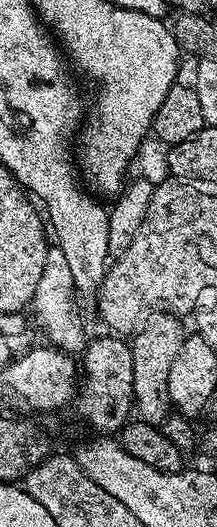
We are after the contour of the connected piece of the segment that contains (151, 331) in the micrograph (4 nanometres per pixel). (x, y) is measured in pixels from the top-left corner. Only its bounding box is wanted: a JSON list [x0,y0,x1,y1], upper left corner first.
[131,313,186,427]

